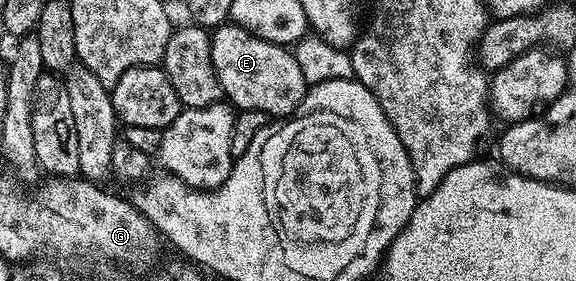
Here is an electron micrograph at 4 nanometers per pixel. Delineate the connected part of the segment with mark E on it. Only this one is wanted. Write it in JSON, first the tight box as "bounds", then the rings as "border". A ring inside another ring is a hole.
{"bounds":[211,23,309,119],"border":[[[224,23],[211,33],[211,54],[223,96],[236,110],[252,109],[267,113],[271,119],[287,119],[303,102],[309,86],[290,48],[254,37],[240,25]]]}

